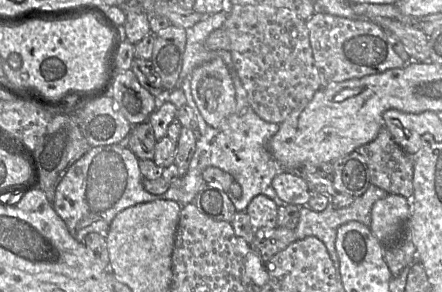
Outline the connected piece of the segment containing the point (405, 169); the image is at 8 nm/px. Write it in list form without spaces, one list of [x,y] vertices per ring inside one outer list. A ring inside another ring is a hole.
[[[383,126],[377,137],[356,150],[366,161],[371,184],[387,194],[413,196],[413,156],[405,152]]]

